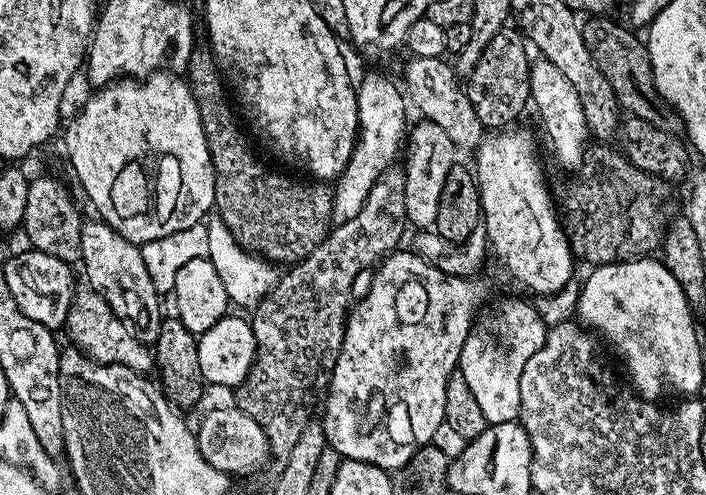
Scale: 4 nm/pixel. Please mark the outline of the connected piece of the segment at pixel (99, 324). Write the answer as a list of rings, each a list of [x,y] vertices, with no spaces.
[[[77,291],[72,301],[72,309],[68,312],[67,332],[72,339],[69,341],[84,355],[89,356],[91,360],[97,360],[99,364],[124,364],[127,368],[133,368],[135,372],[141,374],[153,371],[154,356],[149,345],[143,344],[133,334],[132,329],[112,313],[108,303],[97,292]]]

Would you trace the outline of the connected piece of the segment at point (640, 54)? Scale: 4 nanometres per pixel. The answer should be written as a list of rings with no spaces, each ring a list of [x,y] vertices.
[[[604,14],[593,15],[588,21],[583,21],[582,29],[593,61],[598,70],[605,75],[606,81],[610,82],[610,86],[614,86],[614,94],[621,109],[625,113],[650,122],[650,126],[658,126],[658,130],[666,130],[670,134],[680,136],[684,132],[684,123],[658,94],[647,43],[641,37],[639,40],[636,37],[639,35],[631,27],[607,20],[606,17]]]

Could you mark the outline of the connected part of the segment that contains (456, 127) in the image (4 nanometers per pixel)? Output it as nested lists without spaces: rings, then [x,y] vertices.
[[[412,56],[409,64],[404,68],[404,84],[407,99],[416,108],[424,108],[423,115],[427,119],[433,120],[454,142],[454,146],[461,153],[475,153],[479,148],[481,140],[486,135],[486,129],[482,122],[478,122],[478,114],[474,114],[474,106],[470,106],[470,98],[463,87],[460,88],[455,67],[451,63],[447,64],[447,59],[435,56],[434,58],[422,58]]]

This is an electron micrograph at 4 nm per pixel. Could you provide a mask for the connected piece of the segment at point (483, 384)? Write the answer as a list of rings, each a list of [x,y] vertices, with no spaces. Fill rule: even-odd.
[[[504,300],[496,317],[488,324],[488,332],[469,332],[462,346],[458,370],[466,378],[466,386],[478,401],[478,407],[489,426],[513,423],[520,415],[520,383],[522,370],[546,342],[548,328],[540,312],[524,300]]]

